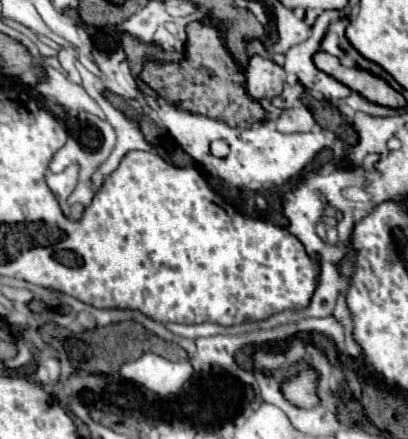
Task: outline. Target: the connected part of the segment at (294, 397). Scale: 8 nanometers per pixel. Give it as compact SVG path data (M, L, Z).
M306 364L304 370L282 380L280 390L290 404L298 408L314 408L320 404L320 398L316 394L318 382L320 382L320 372L312 364Z

